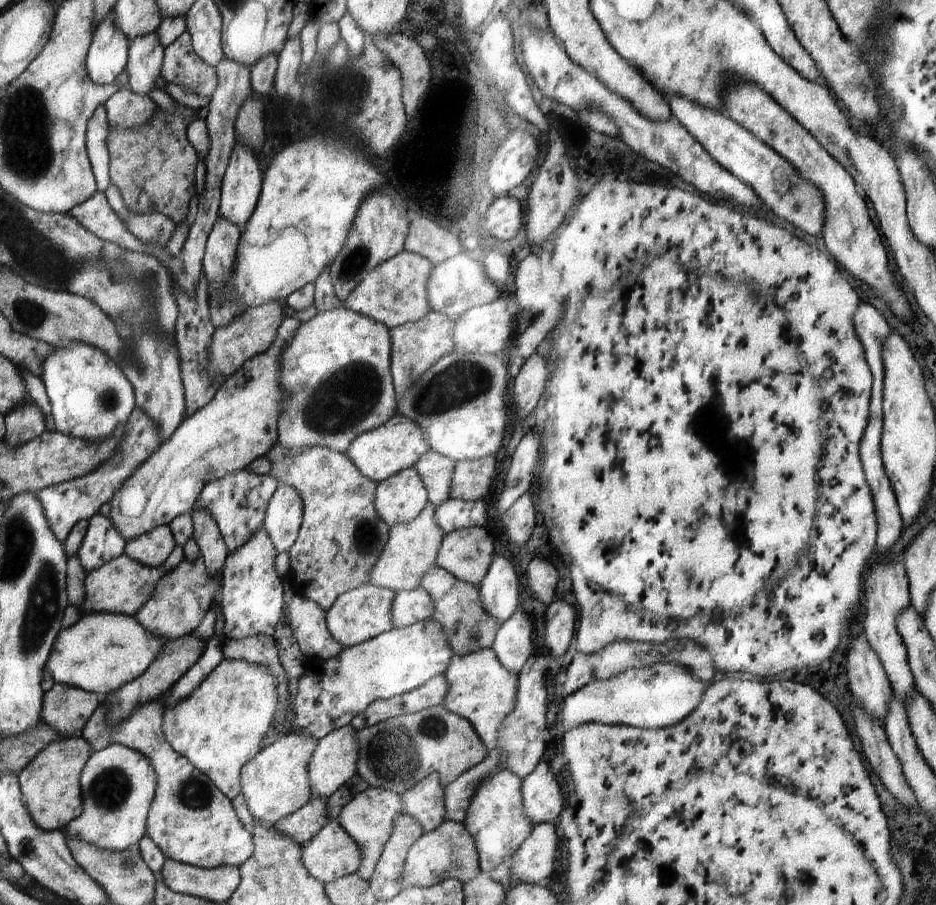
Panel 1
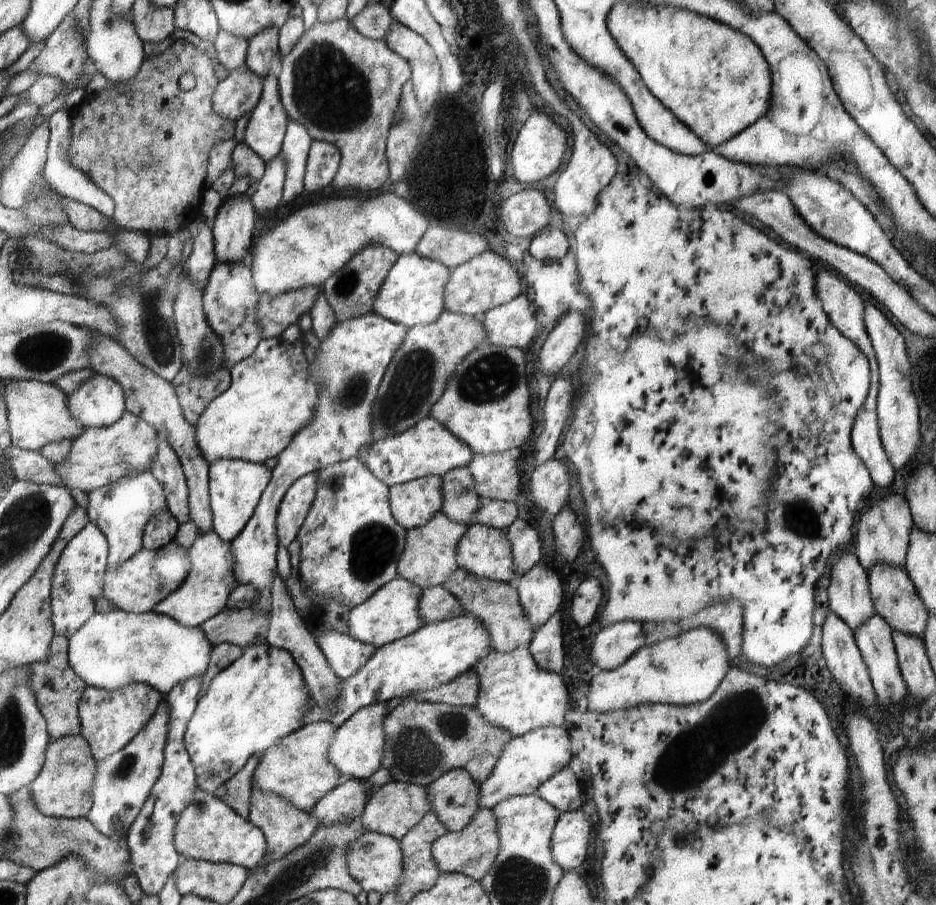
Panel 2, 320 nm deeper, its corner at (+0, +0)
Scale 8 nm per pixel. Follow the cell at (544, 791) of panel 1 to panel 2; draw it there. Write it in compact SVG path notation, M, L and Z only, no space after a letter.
M563 768L558 775L548 779L536 794L557 808L560 814L578 810L584 804L578 780L568 768Z

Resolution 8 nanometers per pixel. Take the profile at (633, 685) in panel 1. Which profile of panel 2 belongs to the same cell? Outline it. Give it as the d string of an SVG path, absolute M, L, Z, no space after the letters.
M696 627L640 649L622 666L593 676L586 709L596 712L624 710L639 704L700 703L715 694L728 672L730 660L723 638L713 630Z

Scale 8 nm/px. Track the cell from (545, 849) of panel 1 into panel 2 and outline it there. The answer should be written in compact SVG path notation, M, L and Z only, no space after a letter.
M581 809L560 814L551 838L551 853L565 872L573 871L586 860L592 827Z

